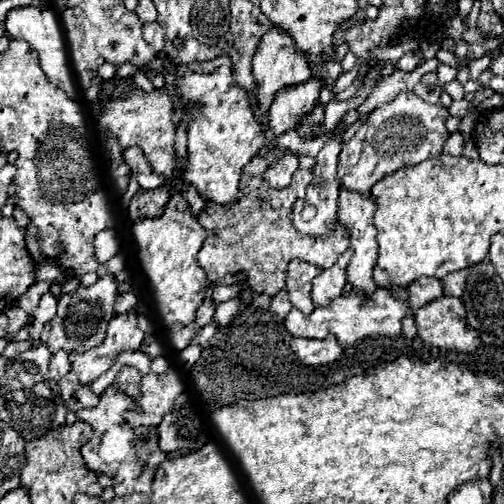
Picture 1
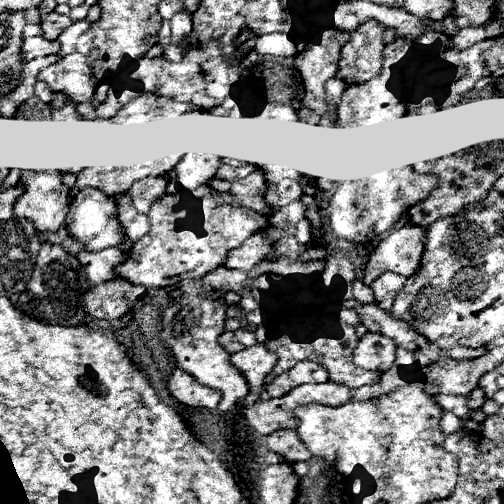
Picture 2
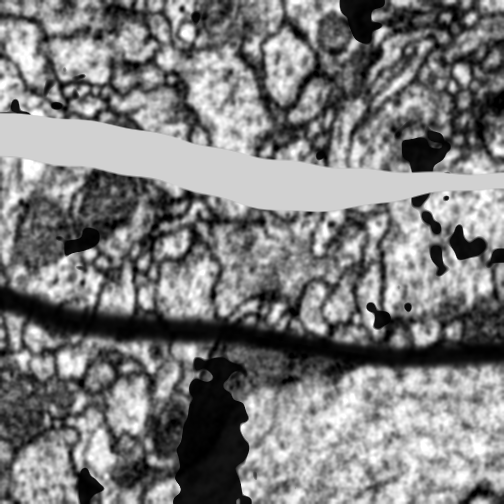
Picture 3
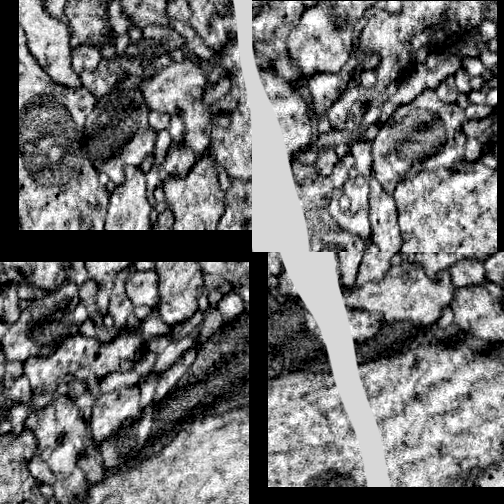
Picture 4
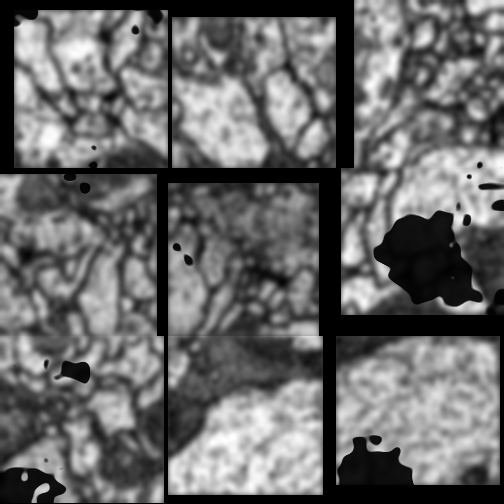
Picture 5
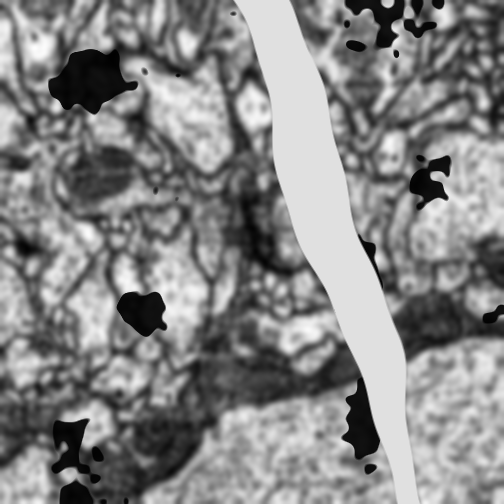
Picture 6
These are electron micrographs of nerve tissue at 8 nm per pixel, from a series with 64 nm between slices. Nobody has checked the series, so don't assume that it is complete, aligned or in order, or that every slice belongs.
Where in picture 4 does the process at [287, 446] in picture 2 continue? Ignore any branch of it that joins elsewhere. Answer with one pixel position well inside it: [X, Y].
[464, 273]

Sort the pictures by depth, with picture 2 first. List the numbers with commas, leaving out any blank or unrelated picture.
2, 6, 5, 3, 1, 4

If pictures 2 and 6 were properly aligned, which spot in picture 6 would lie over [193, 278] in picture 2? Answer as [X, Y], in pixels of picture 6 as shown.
[210, 316]

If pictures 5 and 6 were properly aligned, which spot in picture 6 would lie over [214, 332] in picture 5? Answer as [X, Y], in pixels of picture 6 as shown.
[216, 325]

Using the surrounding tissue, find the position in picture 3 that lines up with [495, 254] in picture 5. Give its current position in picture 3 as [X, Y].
[485, 327]

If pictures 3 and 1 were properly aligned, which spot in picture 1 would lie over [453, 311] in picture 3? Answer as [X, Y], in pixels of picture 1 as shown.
[446, 269]

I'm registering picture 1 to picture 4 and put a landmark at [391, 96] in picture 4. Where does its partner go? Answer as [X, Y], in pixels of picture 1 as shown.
[365, 99]

